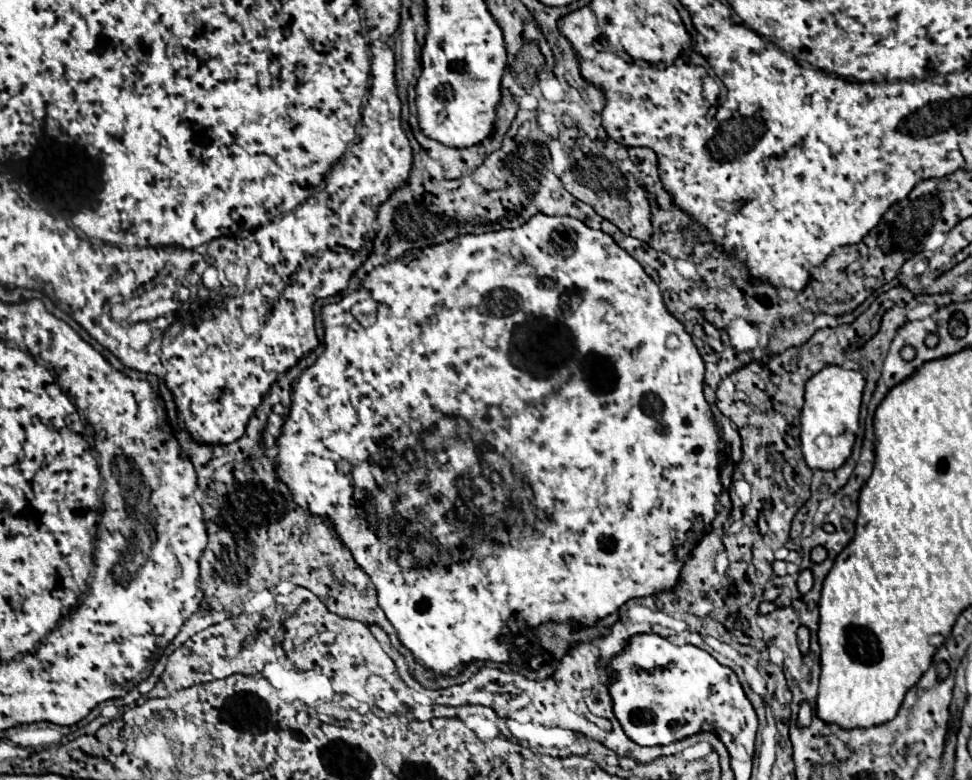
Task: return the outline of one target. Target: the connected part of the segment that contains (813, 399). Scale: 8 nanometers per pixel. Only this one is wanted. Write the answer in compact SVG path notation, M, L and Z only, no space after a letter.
M826 365L822 371L812 375L806 383L802 425L800 425L800 449L810 469L832 471L838 469L852 453L860 403L864 391L864 377L860 371L844 369L840 365Z

